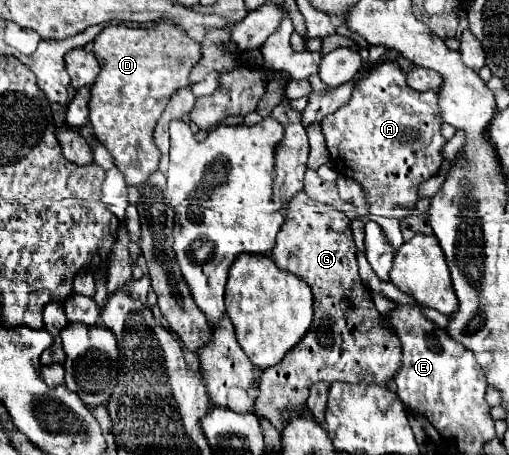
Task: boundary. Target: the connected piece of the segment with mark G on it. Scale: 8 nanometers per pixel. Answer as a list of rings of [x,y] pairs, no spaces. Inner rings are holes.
[[[299,191],[287,203],[285,223],[281,227],[281,233],[277,235],[277,245],[271,251],[271,259],[277,263],[277,267],[295,273],[311,287],[313,301],[315,301],[313,303],[313,325],[309,327],[309,333],[285,355],[285,361],[281,361],[281,365],[273,365],[273,369],[265,369],[259,379],[259,397],[255,401],[255,415],[267,417],[277,427],[277,431],[283,431],[285,423],[301,415],[299,409],[307,401],[309,387],[313,383],[317,381],[361,383],[365,379],[367,383],[385,385],[401,369],[401,343],[395,337],[393,325],[385,321],[387,317],[375,309],[371,291],[367,289],[367,285],[363,285],[359,277],[357,247],[353,241],[353,233],[349,227],[339,233],[331,225],[351,225],[351,219],[345,213],[333,209],[331,205],[319,203],[307,197],[305,191]]]

